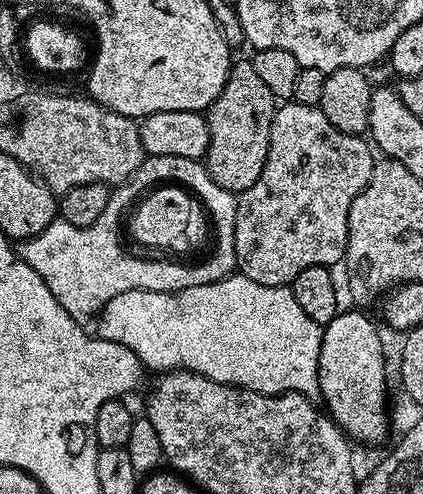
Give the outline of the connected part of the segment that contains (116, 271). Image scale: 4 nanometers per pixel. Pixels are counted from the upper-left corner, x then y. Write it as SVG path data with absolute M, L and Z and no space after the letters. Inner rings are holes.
M146 156L141 159L141 167L110 193L107 208L103 208L95 224L76 226L63 220L54 220L34 238L24 239L20 243L19 253L24 262L31 264L31 268L39 272L43 284L51 288L51 296L55 296L55 300L63 304L70 316L78 320L86 320L85 318L89 317L92 319L100 315L103 307L115 296L119 296L119 292L146 290L176 294L178 290L195 288L199 284L211 284L229 277L237 270L236 215L237 198L230 190L219 188L219 184L211 180L204 161L183 156ZM158 184L186 186L194 197L204 201L208 211L216 218L217 253L205 266L199 266L195 262L164 262L162 258L143 260L129 253L123 241L123 219L129 207L137 201L137 197L144 190Z

